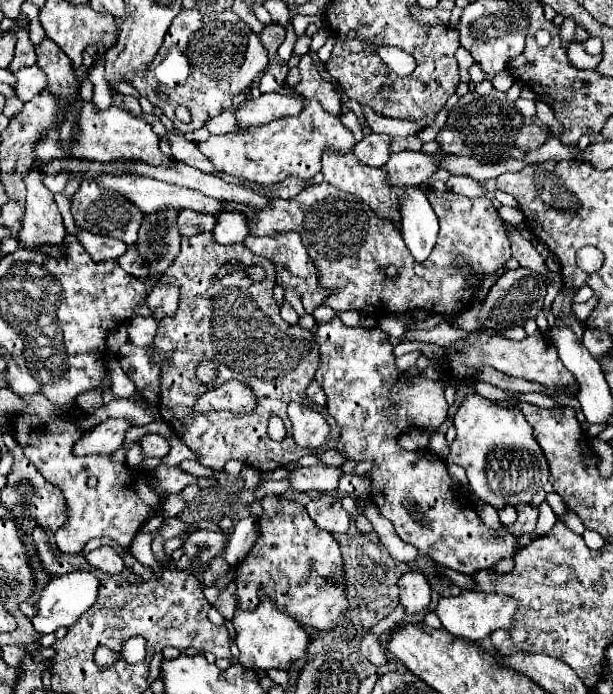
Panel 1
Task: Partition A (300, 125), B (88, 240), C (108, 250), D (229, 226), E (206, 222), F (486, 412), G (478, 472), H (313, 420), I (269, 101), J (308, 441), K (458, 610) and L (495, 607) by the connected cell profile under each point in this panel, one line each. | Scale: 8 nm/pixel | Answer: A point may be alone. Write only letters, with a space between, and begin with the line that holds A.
A
B C
D
E
F G
H J
I
K L

